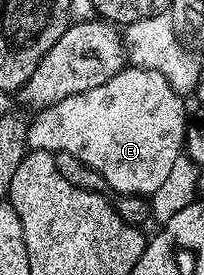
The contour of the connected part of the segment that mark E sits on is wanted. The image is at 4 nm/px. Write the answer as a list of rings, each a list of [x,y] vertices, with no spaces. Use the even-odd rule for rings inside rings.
[[[127,66],[93,90],[72,94],[72,98],[64,98],[64,102],[56,102],[56,106],[41,109],[35,115],[38,117],[29,121],[26,142],[31,149],[63,152],[72,154],[72,158],[80,158],[80,162],[96,170],[105,187],[111,188],[118,196],[150,198],[167,181],[172,166],[183,155],[188,127],[185,102],[184,96],[177,93],[167,78],[156,70]]]

